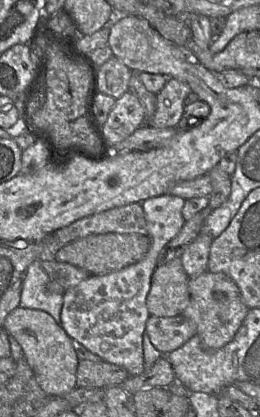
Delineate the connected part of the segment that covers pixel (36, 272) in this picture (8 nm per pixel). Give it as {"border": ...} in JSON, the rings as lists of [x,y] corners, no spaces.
{"border":[[[36,260],[33,263],[31,263],[27,267],[26,272],[24,274],[19,307],[43,310],[47,312],[49,315],[51,315],[53,319],[60,325],[60,315],[63,305],[63,293],[50,292],[47,289],[49,282],[50,277],[41,266],[41,261]]]}

